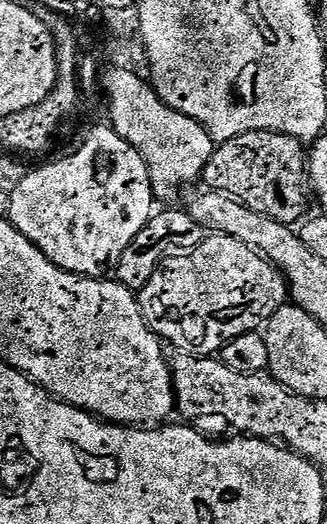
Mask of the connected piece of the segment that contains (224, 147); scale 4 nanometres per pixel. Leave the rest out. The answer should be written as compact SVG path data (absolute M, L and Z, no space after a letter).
M247 132L233 140L223 141L213 151L210 162L204 168L203 183L209 189L224 192L233 196L237 204L243 204L252 212L265 216L268 220L276 220L285 226L295 225L305 219L304 211L310 200L310 185L308 183L308 157L306 148L301 141L281 132Z

